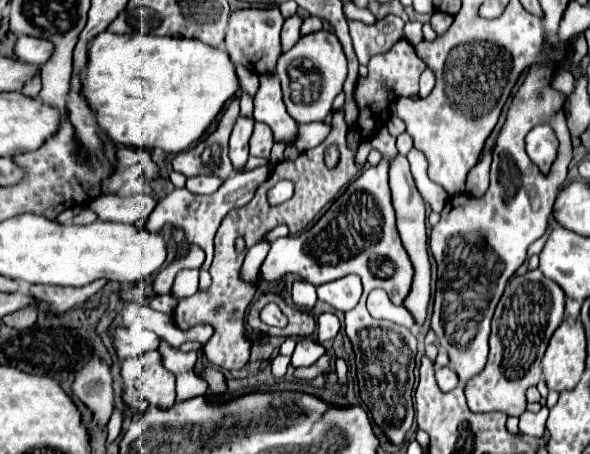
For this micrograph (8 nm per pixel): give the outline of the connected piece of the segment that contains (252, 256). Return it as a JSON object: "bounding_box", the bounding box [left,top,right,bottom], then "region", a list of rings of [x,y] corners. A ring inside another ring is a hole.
{"bounding_box":[241,241,271,281],"region":[[[261,241],[261,243],[253,245],[251,249],[247,249],[245,263],[243,263],[243,269],[241,269],[245,281],[253,281],[253,279],[257,279],[259,269],[261,269],[261,265],[263,265],[263,261],[265,261],[269,249],[271,249],[271,243],[269,243],[269,241]]]}

